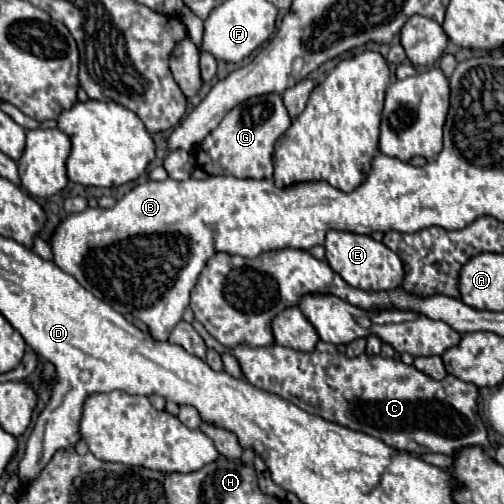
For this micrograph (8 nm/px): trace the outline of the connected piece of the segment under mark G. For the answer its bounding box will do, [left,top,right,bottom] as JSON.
[196,93,292,179]

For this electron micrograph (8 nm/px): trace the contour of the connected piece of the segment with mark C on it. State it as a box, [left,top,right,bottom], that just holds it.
[192,319,490,455]

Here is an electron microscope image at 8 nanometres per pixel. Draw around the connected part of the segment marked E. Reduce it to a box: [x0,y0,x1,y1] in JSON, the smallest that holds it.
[326,231,404,291]

